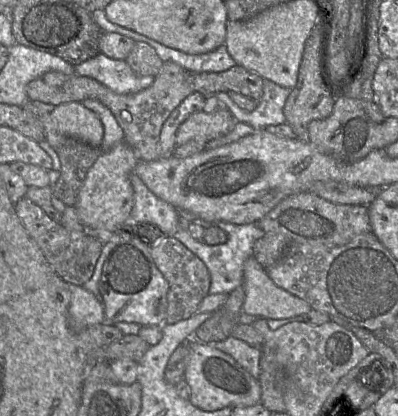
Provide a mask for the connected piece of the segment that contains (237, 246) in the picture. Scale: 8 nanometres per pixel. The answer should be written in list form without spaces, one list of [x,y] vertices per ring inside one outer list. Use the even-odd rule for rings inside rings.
[[[179,212],[180,230],[178,230],[173,238],[180,241],[192,253],[194,253],[207,267],[210,275],[209,294],[226,294],[229,295],[236,287],[243,284],[243,266],[245,260],[253,254],[253,244],[256,240],[263,237],[265,232],[255,223],[237,225],[228,222],[218,222],[216,225],[224,230],[227,234],[227,241],[218,245],[207,245],[201,241],[192,238],[187,231],[191,222],[200,223],[204,228],[212,224],[205,223],[197,216],[188,212]]]

